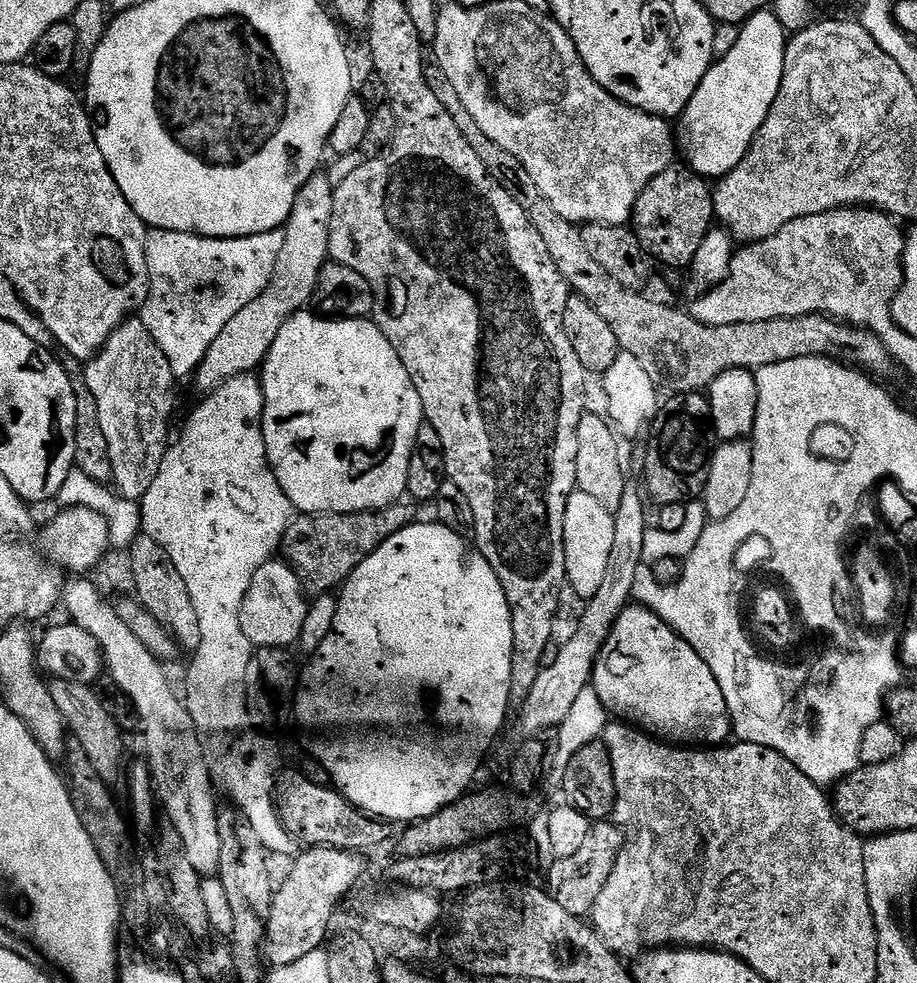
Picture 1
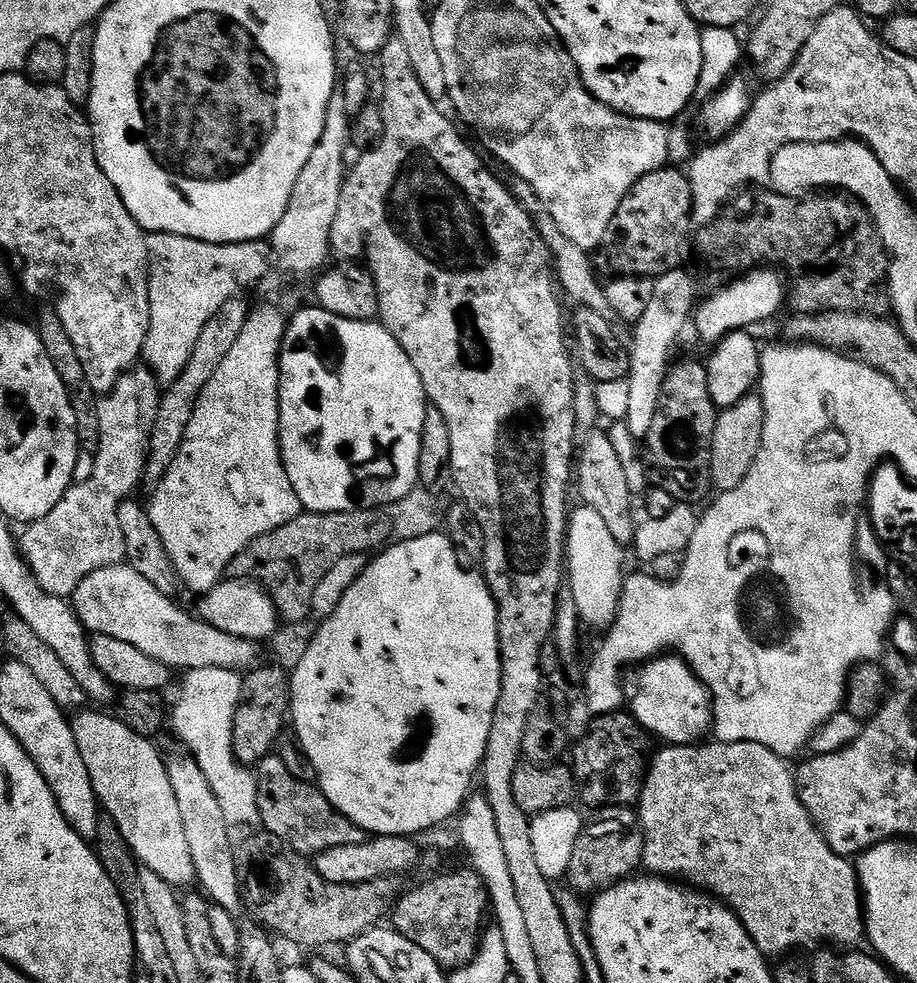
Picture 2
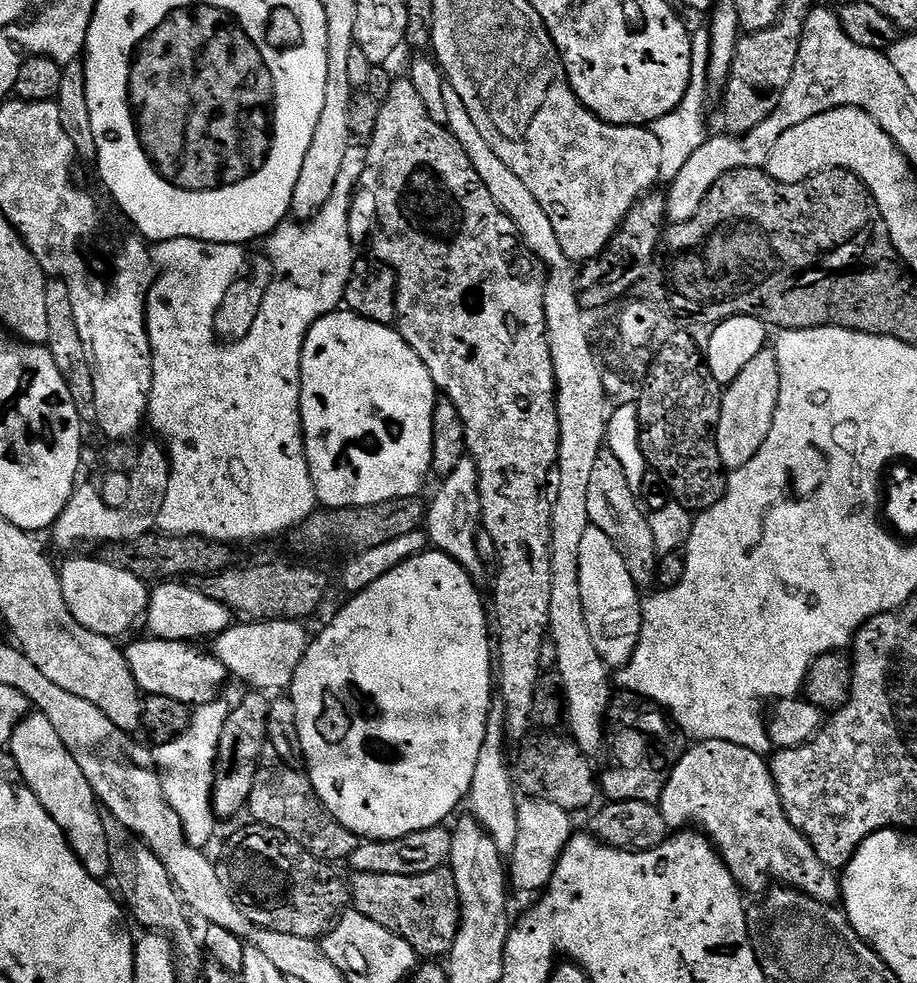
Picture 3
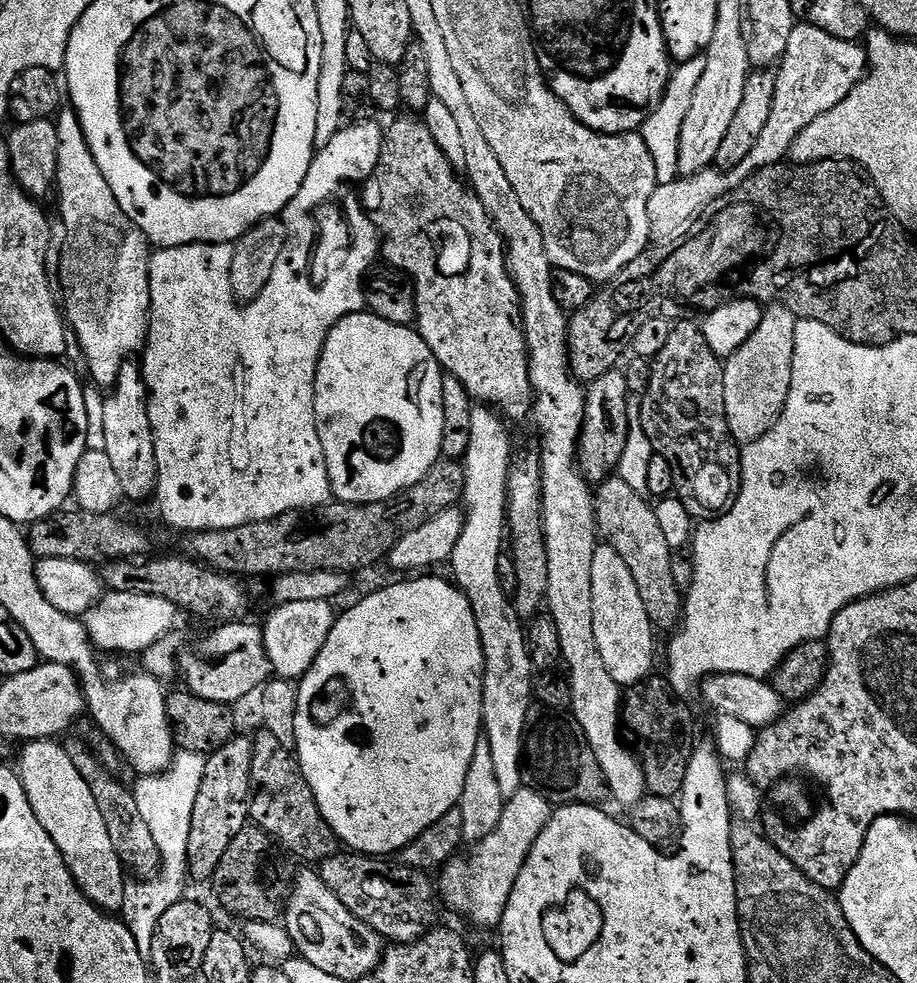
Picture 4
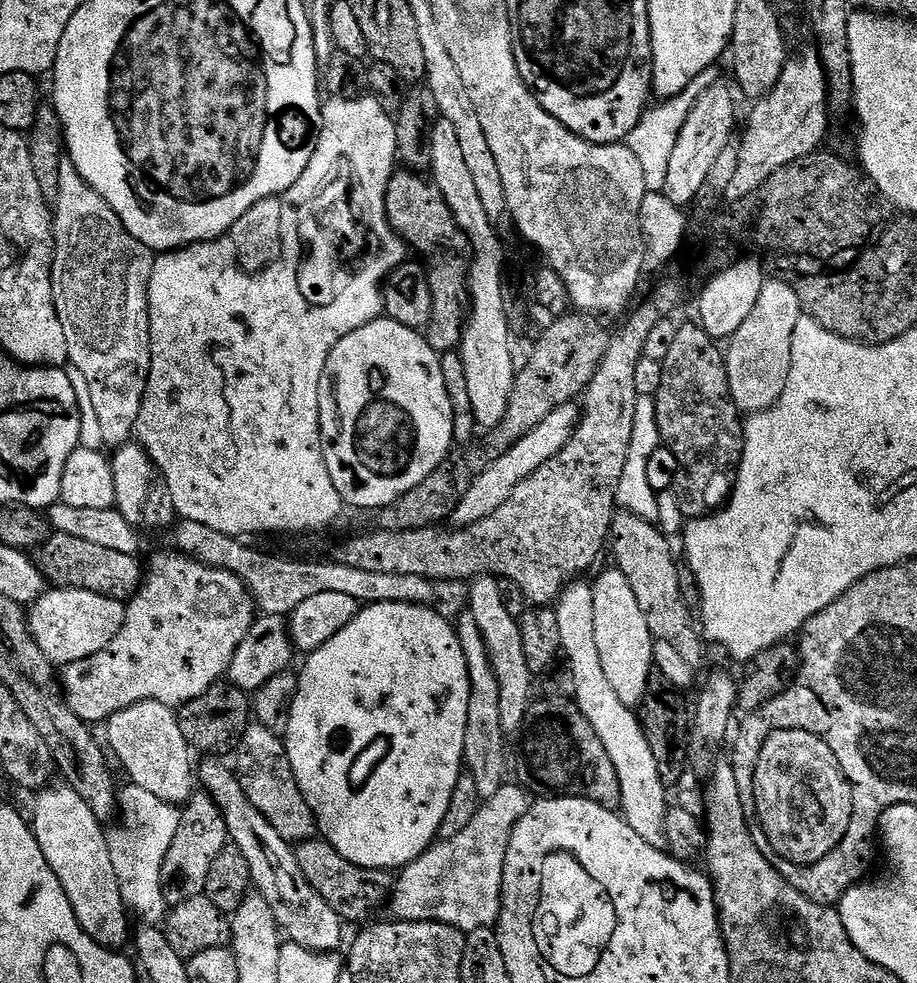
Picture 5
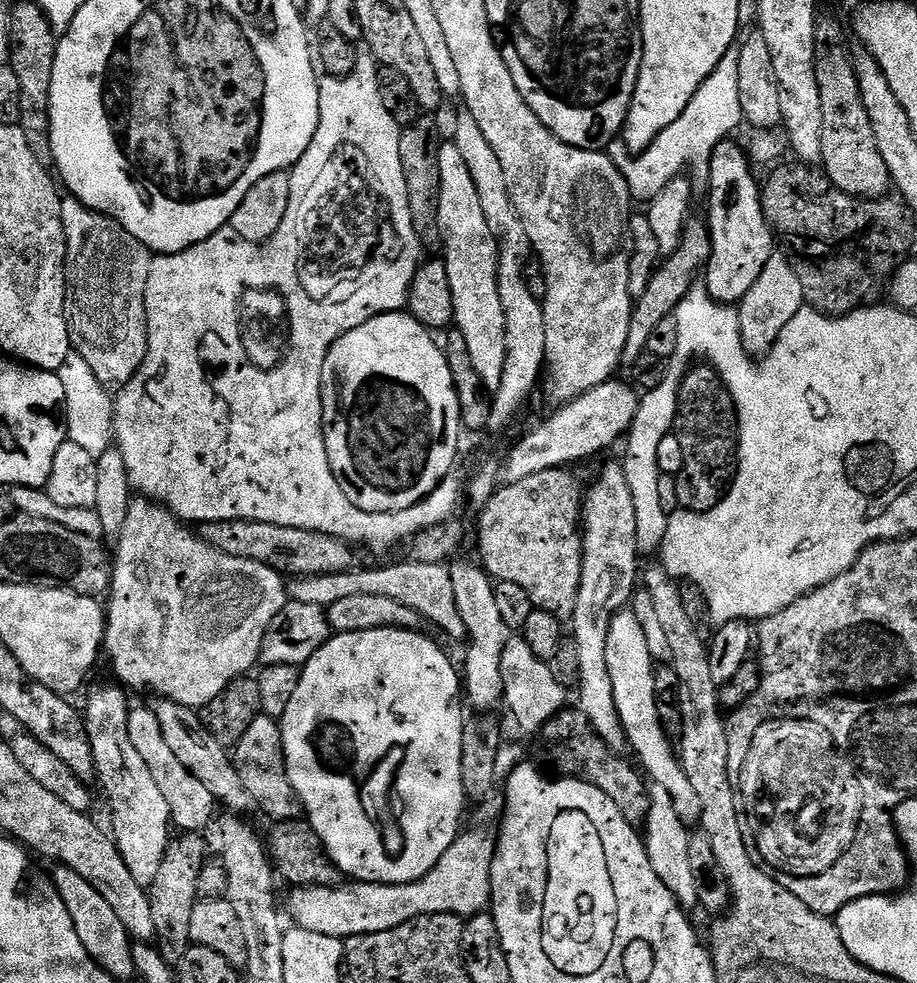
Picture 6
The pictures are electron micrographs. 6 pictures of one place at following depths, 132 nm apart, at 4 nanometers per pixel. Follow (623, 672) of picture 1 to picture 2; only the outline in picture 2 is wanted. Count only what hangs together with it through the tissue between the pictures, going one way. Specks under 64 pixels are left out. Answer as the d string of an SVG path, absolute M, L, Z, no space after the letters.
M661 654L633 672L632 685L626 688L630 711L657 741L664 740L660 742L668 746L699 744L713 731L712 696L686 661L675 654Z

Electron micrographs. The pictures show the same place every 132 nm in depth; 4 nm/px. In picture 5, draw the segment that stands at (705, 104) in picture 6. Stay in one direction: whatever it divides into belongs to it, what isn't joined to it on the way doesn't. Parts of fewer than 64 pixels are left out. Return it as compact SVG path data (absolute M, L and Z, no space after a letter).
M715 67L708 68L702 74L698 74L698 78L694 78L694 82L690 82L690 86L686 86L686 90L682 90L677 96L669 96L656 102L660 104L653 103L642 114L638 126L630 130L626 143L630 150L634 150L634 155L642 165L642 178L646 178L649 192L663 192L666 166L670 166L670 154L674 154L674 142L678 142L678 134L682 126L686 126L686 118L694 102L711 84L717 83L716 71Z

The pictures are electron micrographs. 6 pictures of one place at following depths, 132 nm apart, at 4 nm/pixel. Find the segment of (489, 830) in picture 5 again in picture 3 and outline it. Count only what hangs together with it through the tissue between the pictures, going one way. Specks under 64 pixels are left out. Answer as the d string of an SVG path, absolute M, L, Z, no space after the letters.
M524 798L517 803L518 840L506 864L506 875L511 887L520 892L543 893L556 869L558 858L568 840L574 835L573 817L554 802Z

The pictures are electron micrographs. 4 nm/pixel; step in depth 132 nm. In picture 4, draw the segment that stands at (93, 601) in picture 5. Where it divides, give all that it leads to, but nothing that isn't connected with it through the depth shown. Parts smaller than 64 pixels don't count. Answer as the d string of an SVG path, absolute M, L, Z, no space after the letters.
M109 591L101 595L95 607L84 613L82 623L93 645L101 653L137 652L137 654L143 654L160 640L173 635L171 632L176 628L176 616L178 617L177 608L166 598Z

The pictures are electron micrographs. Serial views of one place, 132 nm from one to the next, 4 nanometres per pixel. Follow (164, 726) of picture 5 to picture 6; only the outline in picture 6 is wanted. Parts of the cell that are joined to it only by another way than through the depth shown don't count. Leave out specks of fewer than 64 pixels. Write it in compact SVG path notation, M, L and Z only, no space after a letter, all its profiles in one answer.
M133 707L128 714L128 729L130 742L134 742L134 750L138 750L138 754L142 754L142 762L150 766L154 782L158 782L158 790L162 790L166 806L170 806L173 825L177 829L180 827L179 831L184 834L203 833L203 828L211 822L212 815L218 809L217 801L210 790L206 790L206 786L202 786L202 782L198 782L198 778L194 778L194 774L190 774L190 770L186 770L186 766L182 766L182 762L174 758L174 754L170 754L170 746L166 746L166 738L162 738L162 728L158 726L151 707Z

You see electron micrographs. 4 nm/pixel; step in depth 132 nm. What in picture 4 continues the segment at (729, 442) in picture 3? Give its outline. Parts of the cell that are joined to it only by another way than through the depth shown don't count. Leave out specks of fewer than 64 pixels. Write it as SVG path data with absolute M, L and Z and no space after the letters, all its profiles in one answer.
M781 304L764 308L758 330L742 342L733 356L724 364L724 397L726 398L726 422L737 445L747 446L762 438L778 422L790 394L790 382L794 374L794 330L796 316Z

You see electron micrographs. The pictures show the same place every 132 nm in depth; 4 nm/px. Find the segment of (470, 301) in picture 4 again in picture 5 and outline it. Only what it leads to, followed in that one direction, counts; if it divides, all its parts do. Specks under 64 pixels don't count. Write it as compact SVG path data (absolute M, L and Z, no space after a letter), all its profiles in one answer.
M393 172L386 190L384 210L388 216L388 225L400 235L405 245L424 256L420 258L428 269L430 290L434 298L432 317L426 329L428 345L438 354L459 349L466 319L468 267L472 265L472 246L468 237L458 222L454 222L454 216L446 206L446 198L442 198L436 183L418 172Z

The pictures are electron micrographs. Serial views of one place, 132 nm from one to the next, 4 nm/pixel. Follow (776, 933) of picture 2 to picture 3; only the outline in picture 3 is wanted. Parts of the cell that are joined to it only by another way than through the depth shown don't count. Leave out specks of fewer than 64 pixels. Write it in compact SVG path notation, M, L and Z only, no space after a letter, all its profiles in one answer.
M701 740L693 743L684 757L674 766L658 801L662 818L666 818L669 829L684 830L695 826L716 846L724 864L745 893L768 891L770 882L779 882L796 888L820 900L823 904L835 905L842 896L842 880L833 869L828 868L814 854L814 846L790 822L782 806L782 798L774 786L769 761L746 750L746 746L734 746L734 742Z

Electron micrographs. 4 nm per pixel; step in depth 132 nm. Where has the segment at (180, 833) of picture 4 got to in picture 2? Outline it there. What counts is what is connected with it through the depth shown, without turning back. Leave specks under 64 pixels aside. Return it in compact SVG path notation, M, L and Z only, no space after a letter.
M193 668L187 673L184 689L176 709L171 709L170 724L176 727L185 749L198 762L210 790L222 806L222 814L230 826L260 824L257 773L240 763L234 752L234 718L240 705L244 681L239 671L231 668Z

